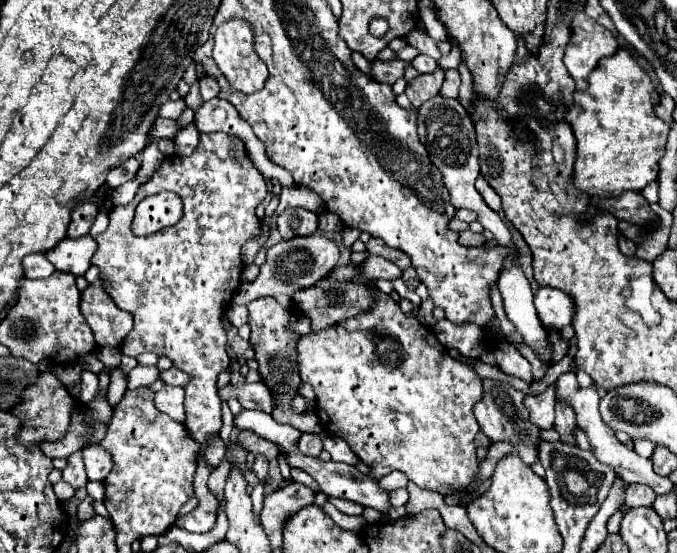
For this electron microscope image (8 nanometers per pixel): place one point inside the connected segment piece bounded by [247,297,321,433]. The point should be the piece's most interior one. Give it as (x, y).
(272, 340)

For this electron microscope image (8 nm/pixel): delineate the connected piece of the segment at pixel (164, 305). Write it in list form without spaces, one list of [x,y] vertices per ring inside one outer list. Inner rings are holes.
[[[201,133],[201,135],[199,135],[199,145],[197,145],[197,149],[193,151],[193,155],[189,155],[189,157],[173,155],[173,157],[163,159],[161,167],[153,173],[153,177],[137,189],[137,195],[135,195],[135,199],[133,199],[131,203],[113,207],[113,211],[109,213],[109,227],[107,227],[107,231],[101,233],[101,235],[95,239],[95,241],[97,241],[97,251],[95,251],[93,259],[91,259],[91,263],[99,267],[99,273],[101,273],[99,277],[101,277],[101,281],[103,281],[103,289],[105,289],[107,295],[115,301],[115,305],[117,305],[119,309],[133,313],[133,319],[135,319],[135,325],[133,325],[131,333],[123,339],[123,345],[121,345],[123,355],[137,357],[137,355],[141,355],[141,353],[145,353],[145,351],[151,351],[151,353],[155,353],[155,355],[165,355],[165,357],[169,357],[169,359],[173,361],[175,367],[179,367],[179,369],[191,373],[191,381],[189,381],[189,385],[185,387],[185,411],[187,411],[187,425],[185,425],[185,427],[187,427],[189,435],[201,445],[201,453],[203,453],[203,447],[207,445],[207,441],[209,441],[213,435],[217,435],[219,429],[221,429],[221,401],[219,401],[219,395],[217,395],[217,375],[219,375],[221,371],[225,371],[227,365],[229,365],[229,355],[227,355],[227,333],[223,331],[221,315],[223,315],[223,313],[227,311],[227,307],[231,305],[231,297],[233,297],[233,293],[237,291],[237,287],[239,287],[239,283],[241,283],[241,269],[243,269],[243,261],[241,261],[241,255],[239,255],[239,253],[241,253],[241,247],[243,247],[243,243],[247,243],[249,239],[253,239],[253,237],[259,235],[261,221],[255,217],[255,207],[265,199],[265,195],[267,195],[265,179],[263,179],[263,175],[251,165],[251,161],[247,159],[247,155],[245,155],[245,145],[243,145],[241,139],[237,139],[237,137],[233,137],[233,135],[227,135],[227,133]],[[159,191],[173,191],[173,193],[177,193],[177,195],[183,199],[183,205],[185,205],[185,209],[183,209],[183,219],[181,219],[175,227],[161,229],[159,233],[147,235],[147,237],[135,237],[135,235],[131,233],[131,223],[133,223],[133,211],[135,211],[137,203],[139,203],[143,197],[155,195],[155,193],[159,193]]]

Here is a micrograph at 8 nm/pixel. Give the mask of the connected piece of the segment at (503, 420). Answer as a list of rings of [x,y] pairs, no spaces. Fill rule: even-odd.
[[[483,379],[483,399],[475,405],[475,419],[481,427],[481,431],[489,437],[489,443],[497,441],[509,441],[515,447],[515,453],[523,459],[525,465],[533,465],[539,461],[539,427],[529,421],[529,413],[523,405],[523,393],[515,391],[509,383],[499,383],[491,379]]]

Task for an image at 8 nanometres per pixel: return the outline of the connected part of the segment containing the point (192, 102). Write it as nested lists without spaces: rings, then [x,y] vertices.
[[[193,83],[193,85],[191,85],[191,91],[189,91],[189,95],[185,97],[185,103],[187,103],[187,107],[193,109],[193,111],[197,111],[197,109],[203,105],[203,99],[201,99],[201,93],[199,93],[199,83]]]

